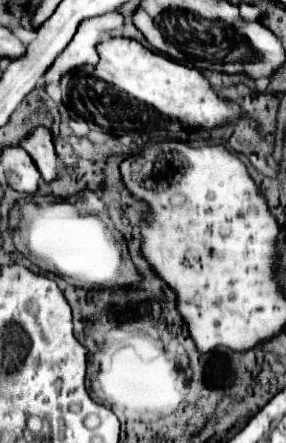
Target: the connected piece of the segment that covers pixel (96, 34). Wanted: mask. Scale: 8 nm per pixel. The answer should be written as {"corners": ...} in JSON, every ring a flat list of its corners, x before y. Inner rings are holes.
{"corners":[[112,12,112,14,104,14,100,18,84,20,78,26,78,32,74,34,72,42,66,46,66,50,56,58,52,68,46,72,46,84,50,84,52,80,60,82,60,78,76,66,96,64,98,62,96,46,100,44,100,40,110,36,110,30,116,30,120,26,122,26,120,12]]}

